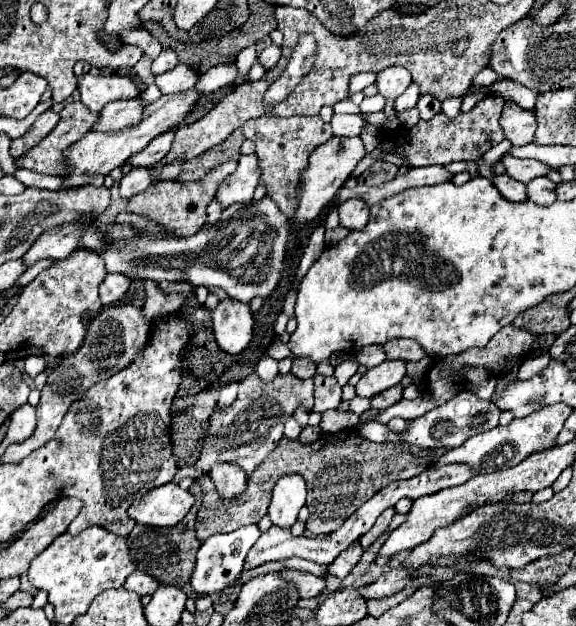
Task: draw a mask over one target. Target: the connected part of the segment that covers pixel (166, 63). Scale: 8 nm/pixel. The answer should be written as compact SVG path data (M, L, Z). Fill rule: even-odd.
M168 49L168 51L162 51L162 53L154 59L154 63L152 63L152 73L154 73L154 75L166 73L166 71L174 69L176 63L178 63L178 59L176 59L176 53L174 53L174 51L170 51L170 49Z

